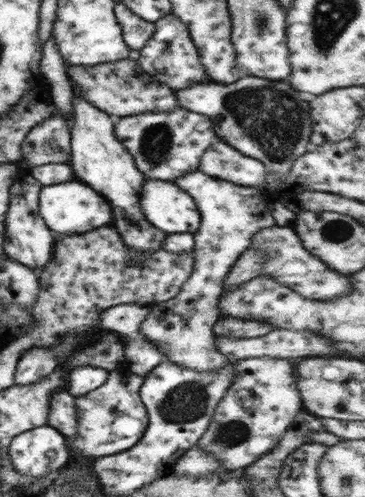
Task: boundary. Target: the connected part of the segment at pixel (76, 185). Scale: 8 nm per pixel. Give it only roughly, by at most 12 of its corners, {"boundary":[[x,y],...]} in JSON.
{"boundary":[[78,179],[44,186],[39,211],[55,234],[112,220],[110,204]]}

